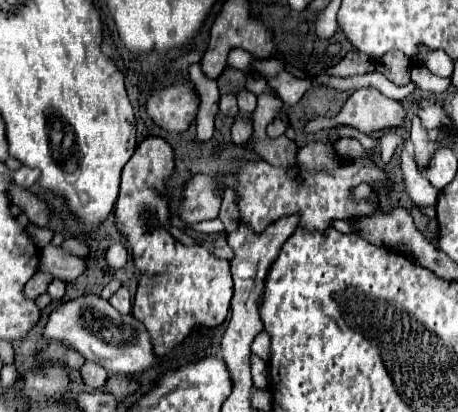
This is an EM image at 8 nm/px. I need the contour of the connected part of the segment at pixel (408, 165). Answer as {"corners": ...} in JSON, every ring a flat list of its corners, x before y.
{"corners":[[411,139,402,140,402,151,400,154,401,169,403,172,405,191,413,203,419,207,436,204,439,191,427,180,425,174,419,173,416,162,414,145]]}

